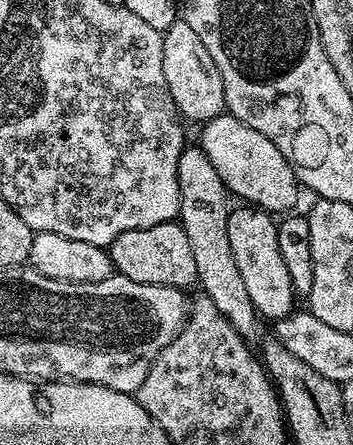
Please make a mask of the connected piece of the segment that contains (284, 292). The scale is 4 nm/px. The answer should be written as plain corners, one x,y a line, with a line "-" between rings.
239,204
239,207
234,207
229,216
229,248
233,248
233,260
237,260
237,269
241,272
241,280
245,280
245,289
249,292
249,300
253,300
256,313
264,319
271,318
270,320
278,320
293,313
297,306
297,295
293,280
289,280
289,268
285,268
285,260
281,256
276,219
257,206

